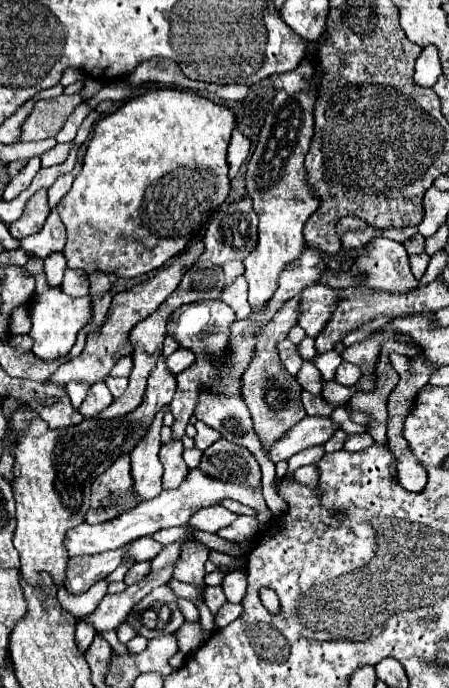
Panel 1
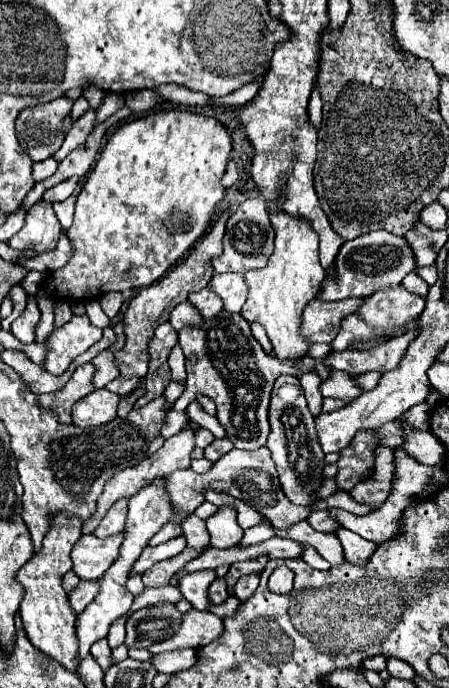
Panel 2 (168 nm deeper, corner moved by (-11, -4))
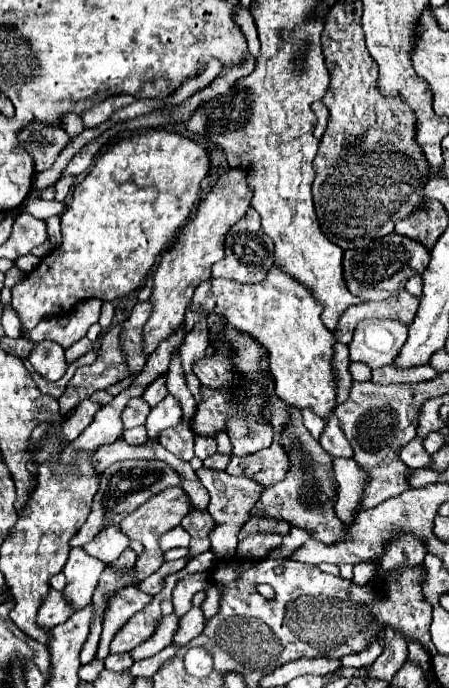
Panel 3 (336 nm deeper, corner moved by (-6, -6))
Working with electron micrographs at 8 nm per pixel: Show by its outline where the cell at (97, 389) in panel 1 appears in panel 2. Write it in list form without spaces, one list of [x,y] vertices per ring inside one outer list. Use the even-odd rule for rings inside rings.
[[[95,389],[87,397],[75,403],[73,411],[73,425],[77,427],[95,427],[103,425],[117,415],[119,397],[107,389]]]

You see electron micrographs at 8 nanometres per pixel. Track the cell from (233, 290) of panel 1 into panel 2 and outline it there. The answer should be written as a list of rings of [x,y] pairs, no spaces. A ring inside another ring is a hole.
[[[251,325],[251,331],[253,331],[253,337],[261,343],[263,351],[267,351],[267,355],[271,355],[271,341],[269,341],[269,337],[263,333],[263,327],[261,327],[261,325]]]

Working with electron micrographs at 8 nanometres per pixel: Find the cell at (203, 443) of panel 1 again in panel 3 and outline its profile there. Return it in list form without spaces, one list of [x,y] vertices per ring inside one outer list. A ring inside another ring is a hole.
[[[214,453],[214,455],[210,455],[210,457],[204,459],[204,467],[206,467],[206,469],[224,471],[226,465],[228,465],[228,461],[230,461],[230,457],[228,457],[226,453]]]

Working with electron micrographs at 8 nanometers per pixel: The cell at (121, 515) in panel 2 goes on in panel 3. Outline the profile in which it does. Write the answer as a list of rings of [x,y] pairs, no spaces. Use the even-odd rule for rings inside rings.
[[[106,527],[106,531],[100,531],[90,543],[84,545],[86,553],[102,559],[104,563],[112,563],[120,557],[120,553],[128,547],[130,539],[128,535],[122,535],[118,527]]]

